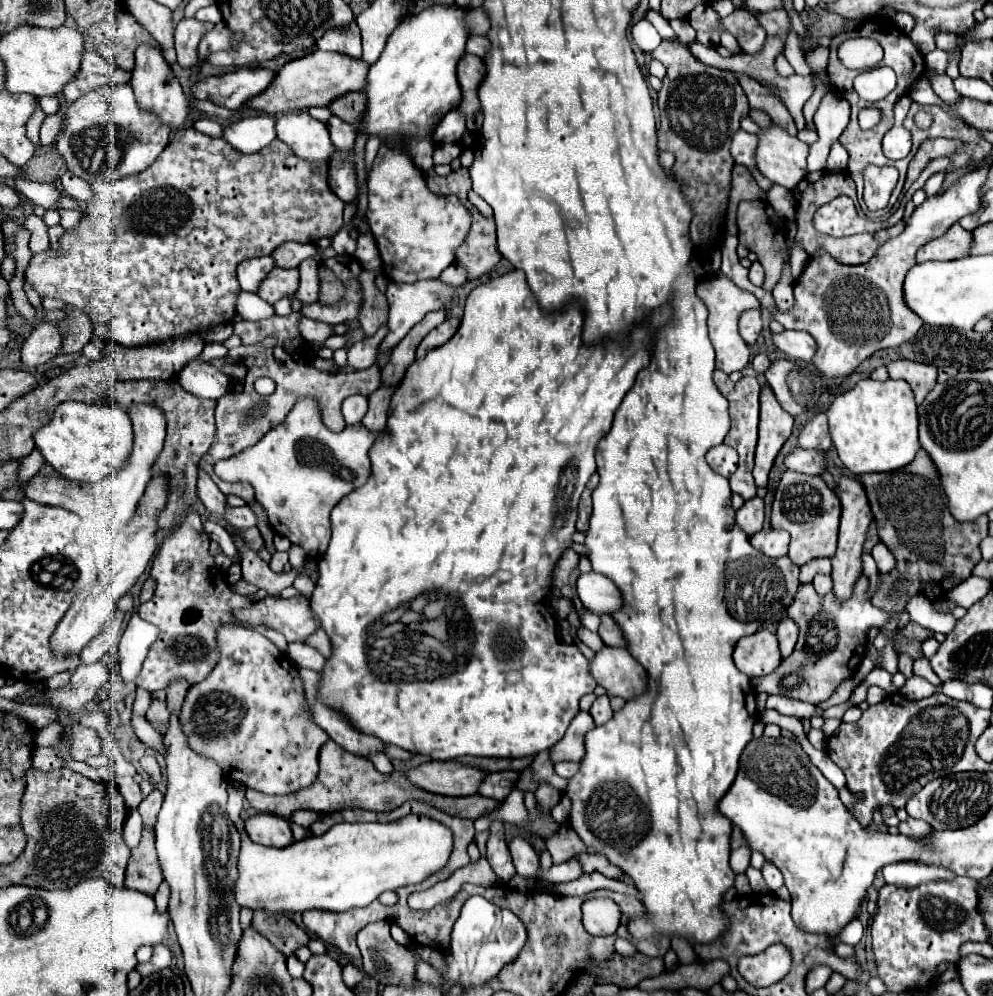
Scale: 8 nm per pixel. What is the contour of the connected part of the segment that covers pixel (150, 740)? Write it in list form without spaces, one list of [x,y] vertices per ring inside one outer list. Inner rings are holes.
[[[132,715],[132,717],[130,717],[130,725],[132,725],[134,733],[138,735],[138,739],[140,739],[146,747],[150,747],[150,749],[158,751],[162,757],[166,757],[166,745],[164,745],[162,735],[160,735],[144,717]]]

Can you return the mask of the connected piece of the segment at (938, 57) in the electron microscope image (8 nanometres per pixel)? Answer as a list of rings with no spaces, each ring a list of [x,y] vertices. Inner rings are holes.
[[[940,49],[928,53],[926,55],[926,65],[928,65],[928,69],[936,69],[936,71],[944,73],[946,71],[946,65],[948,65],[948,53],[946,51],[940,51]]]

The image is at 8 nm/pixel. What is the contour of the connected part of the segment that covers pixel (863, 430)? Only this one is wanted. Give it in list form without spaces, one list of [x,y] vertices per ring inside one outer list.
[[[858,381],[852,391],[834,399],[826,415],[834,447],[854,475],[902,469],[920,449],[916,401],[906,381]]]

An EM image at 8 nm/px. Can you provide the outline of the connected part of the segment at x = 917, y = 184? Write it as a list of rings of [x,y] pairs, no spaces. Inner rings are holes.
[[[941,157],[931,161],[927,165],[926,169],[922,171],[919,178],[911,185],[908,191],[904,194],[903,199],[907,199],[907,202],[910,201],[912,199],[913,194],[917,191],[917,189],[921,189],[925,185],[928,178],[930,178],[933,175],[933,173],[935,174],[941,171],[946,173],[949,166],[950,161],[947,157]]]

